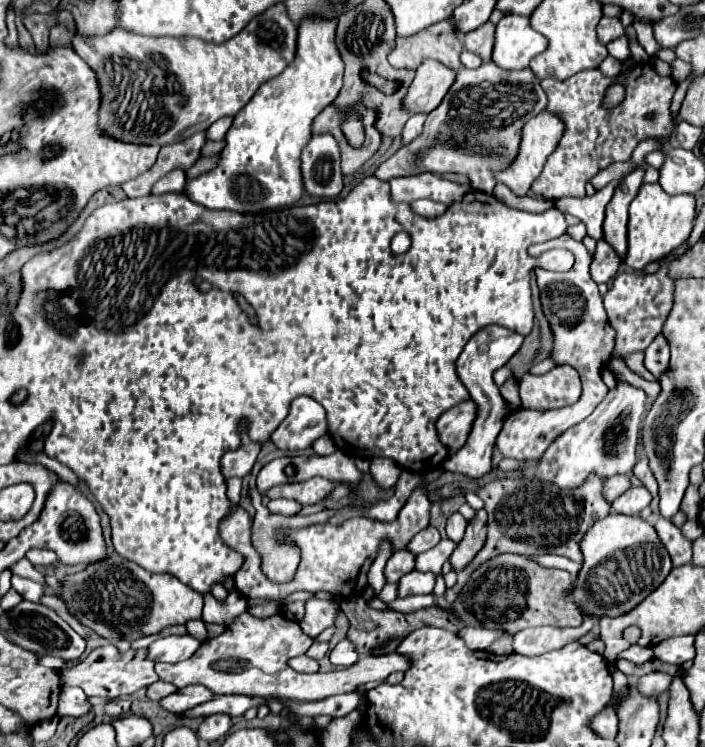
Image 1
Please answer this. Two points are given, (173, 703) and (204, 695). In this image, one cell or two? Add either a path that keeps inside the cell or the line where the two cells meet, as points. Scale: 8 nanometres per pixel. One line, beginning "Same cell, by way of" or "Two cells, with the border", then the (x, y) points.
Same cell, by way of (189, 698)

